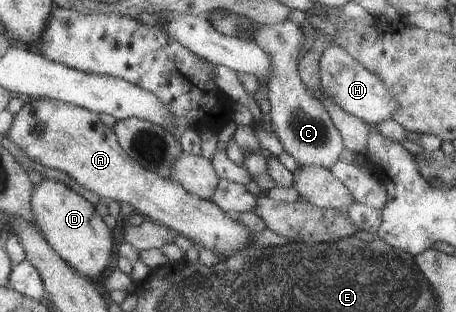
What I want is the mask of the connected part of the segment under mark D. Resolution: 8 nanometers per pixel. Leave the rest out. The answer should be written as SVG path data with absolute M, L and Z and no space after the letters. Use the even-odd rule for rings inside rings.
M45 178L35 185L31 200L34 202L36 223L47 242L50 242L59 256L65 258L79 274L87 276L96 285L99 284L107 268L107 262L111 262L109 254L113 242L109 228L103 224L93 205L64 182Z

